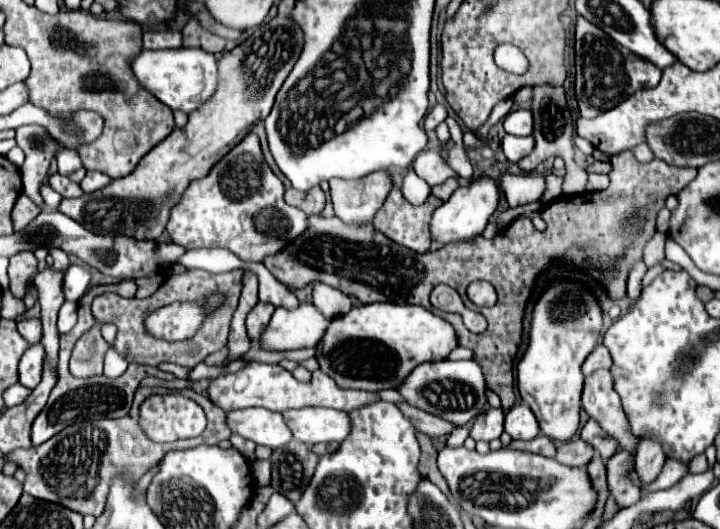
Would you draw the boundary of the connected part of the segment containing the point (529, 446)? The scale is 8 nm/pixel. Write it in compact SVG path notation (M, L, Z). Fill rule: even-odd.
M544 434L536 436L536 438L528 440L528 442L524 442L524 440L512 440L510 448L514 448L514 450L524 450L524 452L534 452L534 454L542 454L542 456L548 456L548 458L550 458L550 456L554 458L554 454L556 454L554 442L552 442L548 436L544 436Z

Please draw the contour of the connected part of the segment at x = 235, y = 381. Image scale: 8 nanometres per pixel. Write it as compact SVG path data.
M250 362L246 368L242 368L238 372L228 372L228 374L222 374L222 376L210 380L208 398L216 406L220 406L224 412L230 412L236 408L248 408L248 406L262 406L262 408L268 408L274 412L282 412L288 408L302 408L302 406L324 406L324 408L336 408L342 412L350 412L354 408L360 408L368 402L378 400L374 392L340 388L322 370L316 370L312 374L312 382L304 384L304 382L298 382L280 364L264 364L264 362Z

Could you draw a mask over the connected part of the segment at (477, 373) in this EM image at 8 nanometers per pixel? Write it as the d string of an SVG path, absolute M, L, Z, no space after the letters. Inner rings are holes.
M442 360L442 362L424 362L422 366L416 366L414 374L406 378L406 386L398 386L398 392L406 404L430 412L434 416L440 416L456 426L464 426L480 412L484 412L486 408L484 388L486 382L482 370L474 360L458 360L458 362Z

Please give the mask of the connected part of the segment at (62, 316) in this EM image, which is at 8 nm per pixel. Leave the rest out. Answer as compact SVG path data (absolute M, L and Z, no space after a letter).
M64 302L64 306L60 308L58 314L58 330L60 334L66 334L74 328L76 324L76 304L74 302Z

